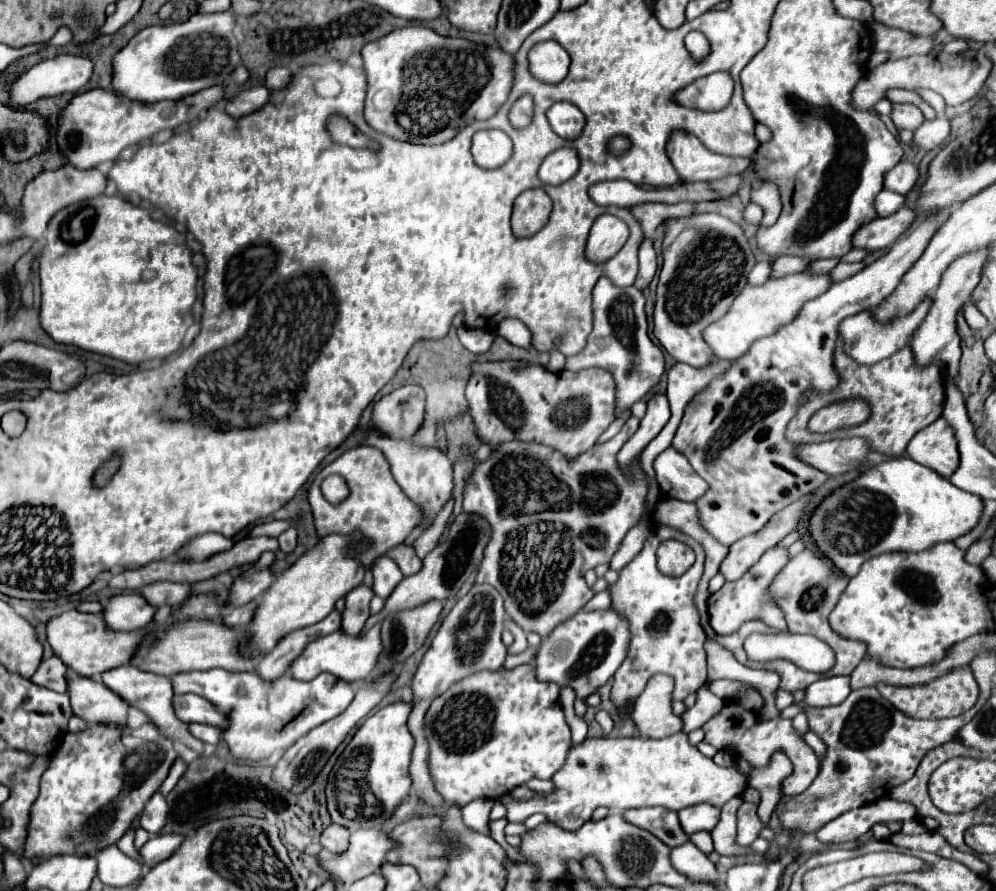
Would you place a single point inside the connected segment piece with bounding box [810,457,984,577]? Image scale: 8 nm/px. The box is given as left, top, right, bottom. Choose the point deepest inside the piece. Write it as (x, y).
(899, 505)

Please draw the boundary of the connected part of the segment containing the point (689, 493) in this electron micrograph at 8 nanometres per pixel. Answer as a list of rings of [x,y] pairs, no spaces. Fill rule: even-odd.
[[[668,447],[668,451],[658,455],[654,469],[664,497],[698,501],[708,491],[708,483],[700,475],[696,475],[688,459],[674,447]]]

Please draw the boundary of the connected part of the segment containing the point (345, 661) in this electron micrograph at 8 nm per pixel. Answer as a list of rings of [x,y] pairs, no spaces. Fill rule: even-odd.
[[[372,627],[362,637],[350,637],[342,631],[324,635],[304,647],[304,651],[290,663],[290,675],[300,681],[312,681],[320,673],[332,673],[334,677],[356,683],[366,679],[372,673],[372,667],[376,667],[376,655],[380,655],[380,627]]]

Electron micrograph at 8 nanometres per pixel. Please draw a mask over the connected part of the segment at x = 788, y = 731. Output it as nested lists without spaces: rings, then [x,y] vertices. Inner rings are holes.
[[[724,705],[724,709],[714,719],[710,719],[704,725],[704,731],[706,731],[706,737],[704,737],[706,743],[714,745],[716,749],[724,749],[726,745],[736,745],[736,753],[740,757],[748,759],[752,763],[752,767],[768,765],[772,753],[778,751],[778,749],[786,751],[786,755],[794,763],[794,773],[782,783],[784,795],[798,795],[798,793],[802,793],[804,789],[810,787],[812,779],[818,775],[820,761],[814,755],[814,751],[798,737],[796,729],[792,727],[792,719],[774,719],[774,721],[768,721],[768,723],[760,723],[756,713],[740,709],[738,705]],[[734,715],[742,715],[742,721],[734,719]]]

